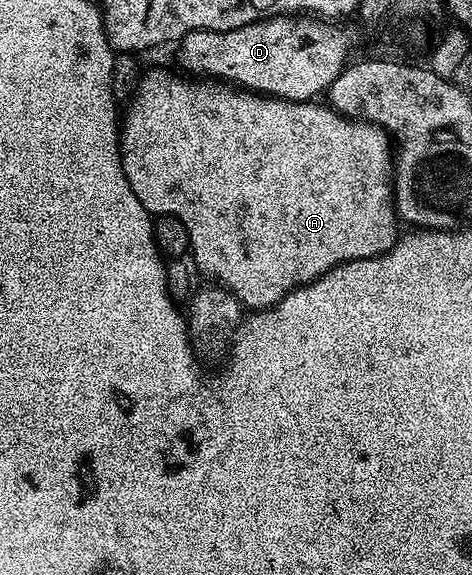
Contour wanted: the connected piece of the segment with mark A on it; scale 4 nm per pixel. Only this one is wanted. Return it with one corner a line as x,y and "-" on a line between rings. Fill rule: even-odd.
147,68
142,74
142,82
134,96
130,98
120,121
120,144
122,146
122,166
124,175
136,191
136,199
152,215
175,217
184,223
190,240
189,256
192,265
206,279
213,279
222,288
232,293
237,301
250,311
270,308
284,295
301,285
312,283
324,276
335,265
345,261
359,261
369,257
379,257
397,243
400,218
394,211
394,162
392,138
385,129
370,121
346,117
331,109
329,104
318,105
313,101
285,101
279,97
264,97
261,93
251,93
217,79
191,79
189,76
177,77
166,69

